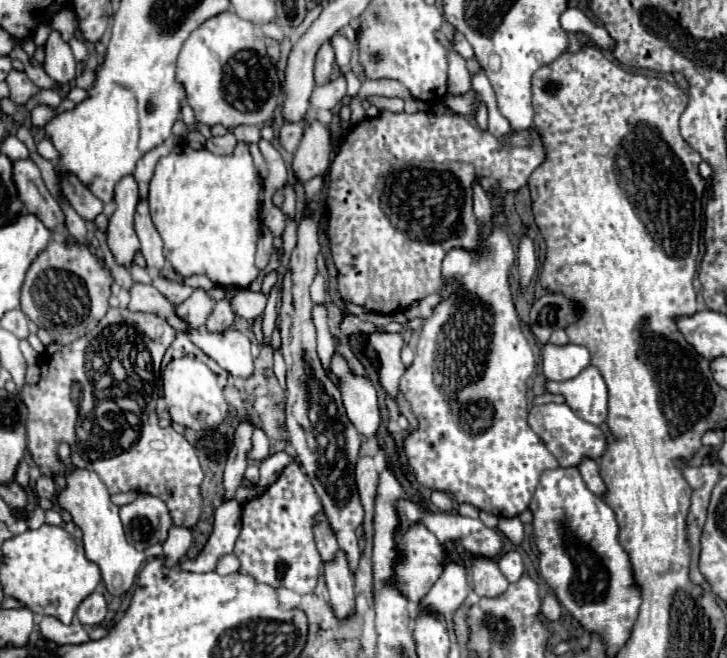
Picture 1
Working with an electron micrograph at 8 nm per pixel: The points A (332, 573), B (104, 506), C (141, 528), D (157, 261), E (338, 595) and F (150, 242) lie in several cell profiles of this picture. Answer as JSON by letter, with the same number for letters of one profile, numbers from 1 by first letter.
{"A":1,"B":2,"C":3,"D":4,"E":1,"F":4}

